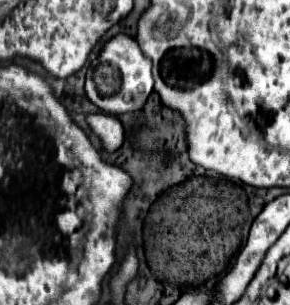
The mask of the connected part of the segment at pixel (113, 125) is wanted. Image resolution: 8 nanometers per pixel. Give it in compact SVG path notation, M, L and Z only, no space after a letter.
M108 113L91 114L86 117L86 123L92 133L100 139L102 149L106 153L114 153L116 149L120 149L124 141L124 129L116 116Z

